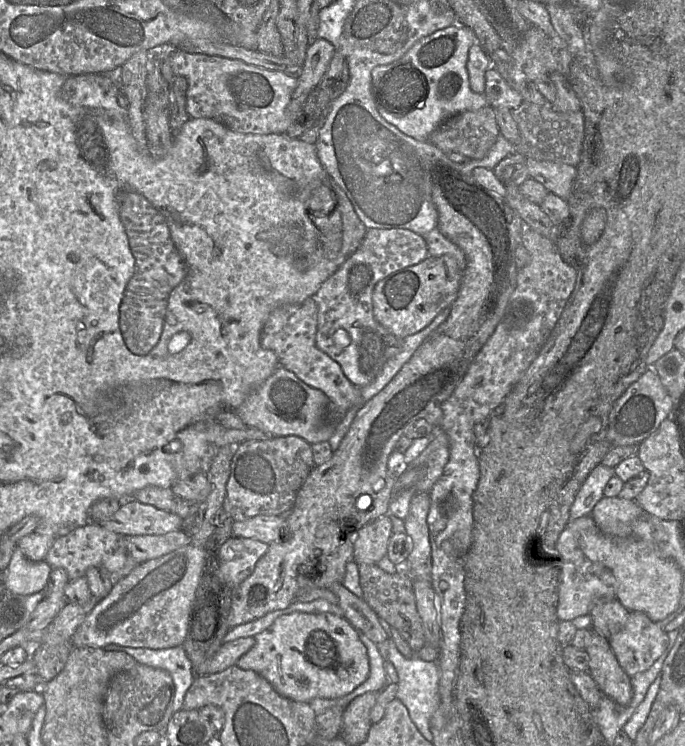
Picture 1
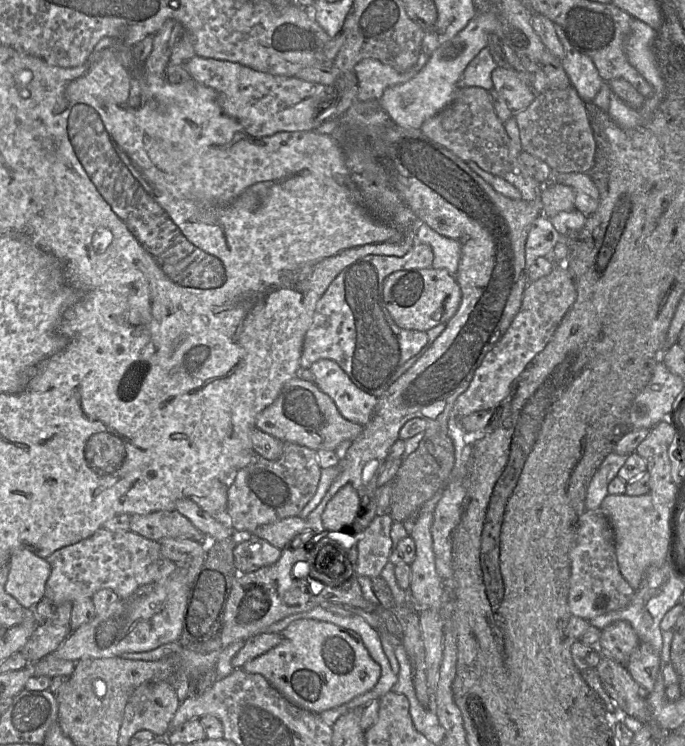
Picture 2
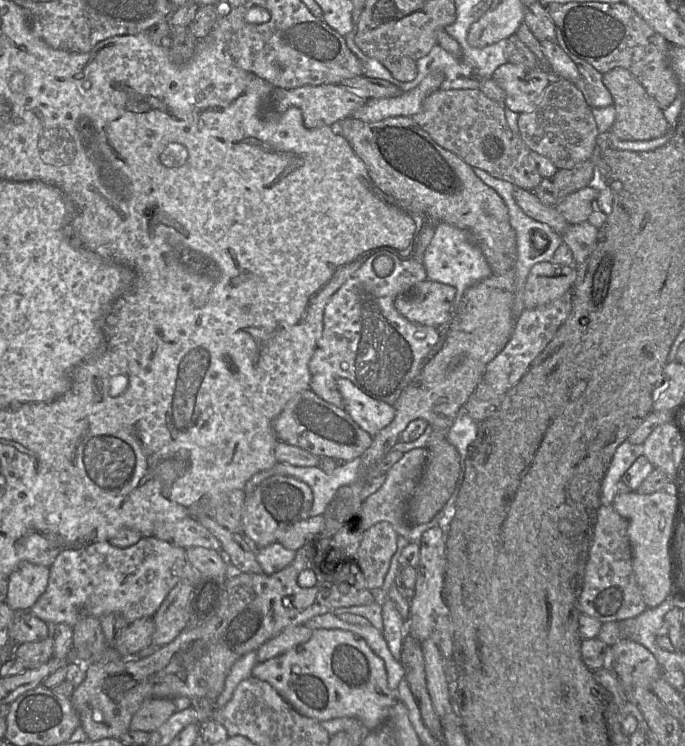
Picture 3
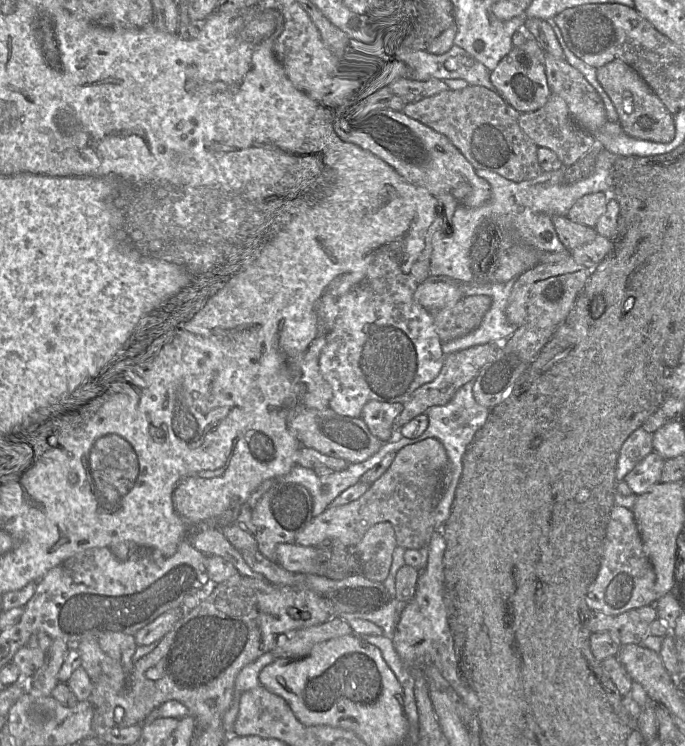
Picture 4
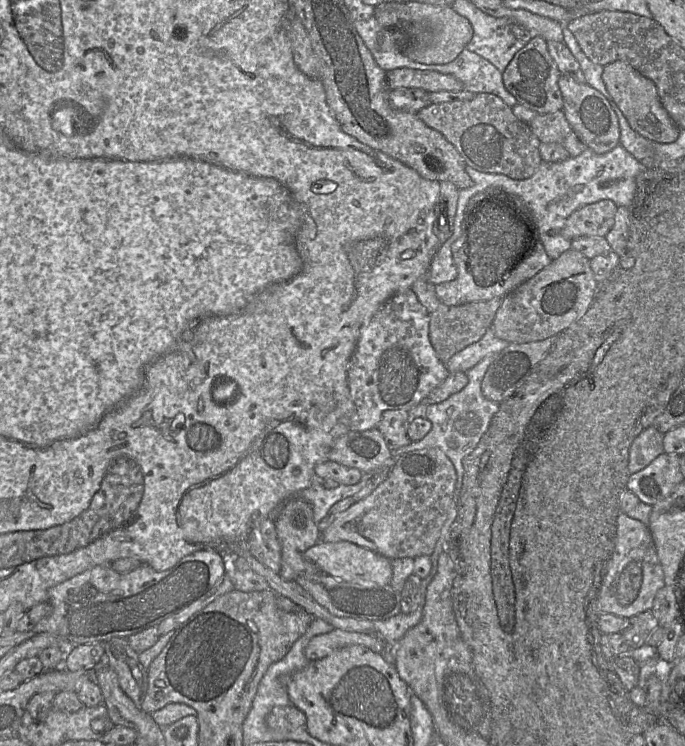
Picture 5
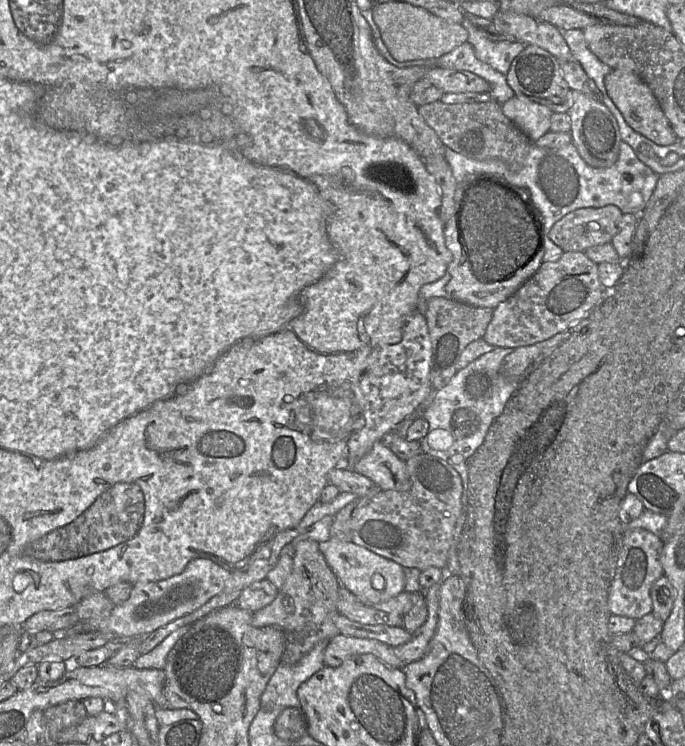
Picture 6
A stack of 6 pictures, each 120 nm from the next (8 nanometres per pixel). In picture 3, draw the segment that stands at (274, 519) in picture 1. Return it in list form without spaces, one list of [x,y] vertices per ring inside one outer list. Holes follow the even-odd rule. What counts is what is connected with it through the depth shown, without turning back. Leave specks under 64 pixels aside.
[[[323,515],[309,517],[299,521],[285,530],[277,539],[289,550],[298,550],[306,544],[315,543],[316,537],[325,528],[325,518]]]

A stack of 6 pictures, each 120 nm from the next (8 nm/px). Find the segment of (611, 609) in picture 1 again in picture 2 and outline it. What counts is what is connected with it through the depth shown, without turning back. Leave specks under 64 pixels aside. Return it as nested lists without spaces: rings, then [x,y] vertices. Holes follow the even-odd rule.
[[[624,620],[611,623],[602,630],[598,648],[603,655],[626,666],[640,640],[631,624]]]

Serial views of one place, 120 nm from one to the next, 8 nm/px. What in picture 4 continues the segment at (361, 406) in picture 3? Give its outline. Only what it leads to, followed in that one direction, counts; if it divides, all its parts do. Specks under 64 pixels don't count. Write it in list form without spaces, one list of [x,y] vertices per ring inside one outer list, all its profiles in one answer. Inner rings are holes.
[[[371,400],[364,405],[361,419],[375,437],[382,443],[387,443],[394,438],[394,423],[403,408],[400,403]]]

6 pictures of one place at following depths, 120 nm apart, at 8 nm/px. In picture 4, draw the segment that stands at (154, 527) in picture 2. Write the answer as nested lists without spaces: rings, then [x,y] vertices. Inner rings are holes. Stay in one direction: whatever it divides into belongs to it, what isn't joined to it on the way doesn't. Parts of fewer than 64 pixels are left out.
[[[206,529],[193,532],[188,541],[205,555],[220,556],[232,563],[241,575],[265,580],[263,576],[253,571],[237,550],[220,530]]]

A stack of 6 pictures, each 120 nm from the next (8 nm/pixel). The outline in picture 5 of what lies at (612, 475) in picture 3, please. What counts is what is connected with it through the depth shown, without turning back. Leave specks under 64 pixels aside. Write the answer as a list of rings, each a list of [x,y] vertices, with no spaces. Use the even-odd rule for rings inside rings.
[[[655,427],[644,429],[632,442],[629,449],[628,469],[631,474],[644,469],[664,452],[664,435]]]

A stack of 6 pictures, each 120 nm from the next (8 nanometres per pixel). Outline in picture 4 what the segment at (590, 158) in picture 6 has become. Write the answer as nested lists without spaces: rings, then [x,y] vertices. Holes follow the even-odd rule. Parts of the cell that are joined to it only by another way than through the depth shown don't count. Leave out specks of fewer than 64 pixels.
[[[546,54],[545,67],[552,94],[565,100],[570,115],[580,127],[595,134],[608,121],[600,95],[565,59]]]

